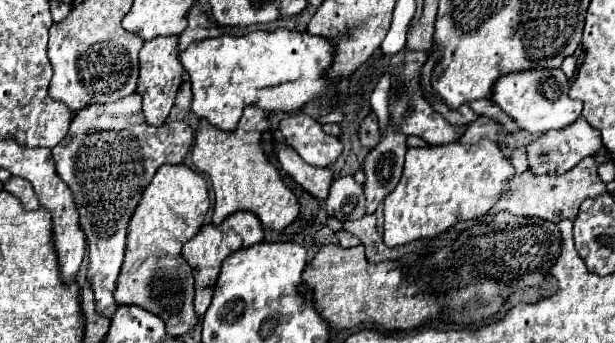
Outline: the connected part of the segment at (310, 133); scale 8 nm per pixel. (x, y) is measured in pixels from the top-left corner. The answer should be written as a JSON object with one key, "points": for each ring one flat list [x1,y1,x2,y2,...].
{"points":[[306,114,284,118,278,130,286,138,286,142,300,154,300,158,312,166,330,166,342,152,342,144,338,142,338,138,328,136,322,126]]}

